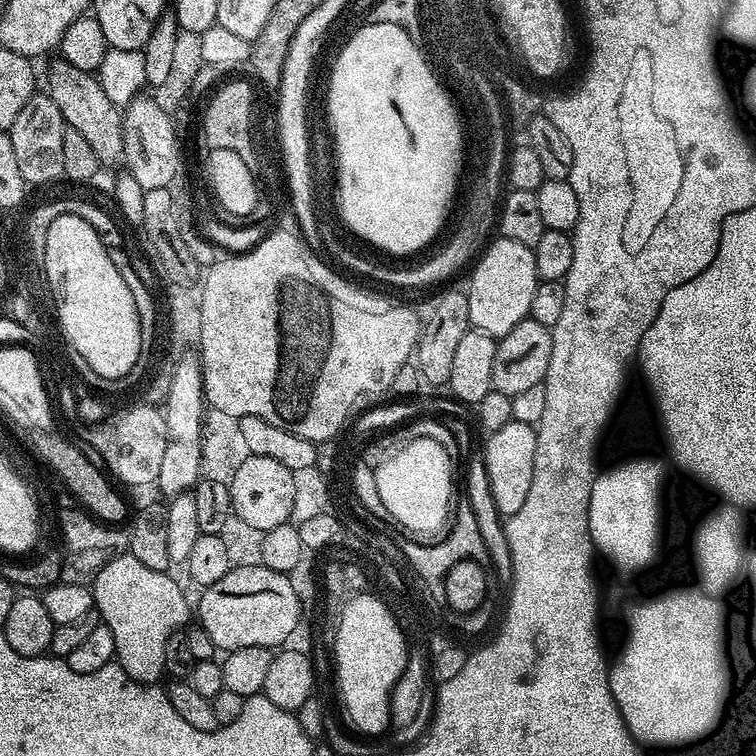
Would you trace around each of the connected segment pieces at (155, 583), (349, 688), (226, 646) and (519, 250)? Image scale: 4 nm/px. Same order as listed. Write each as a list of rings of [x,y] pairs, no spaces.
[[[121,554],[103,564],[100,571],[95,573],[93,580],[96,581],[90,584],[94,607],[99,610],[103,624],[110,626],[110,634],[114,634],[115,663],[119,664],[129,680],[138,684],[156,684],[159,676],[165,675],[166,642],[170,642],[174,633],[189,623],[188,600],[170,577],[168,572],[150,570],[150,566],[142,566],[138,558]]]
[[[368,594],[350,598],[340,609],[334,653],[336,684],[340,687],[347,723],[361,736],[383,737],[383,732],[390,728],[391,694],[409,655],[404,653],[404,644],[398,642],[394,626],[390,626],[388,612],[382,611]]]
[[[263,564],[231,567],[218,582],[203,589],[200,596],[199,627],[210,634],[214,646],[225,653],[242,646],[262,646],[279,649],[286,642],[290,630],[302,622],[300,596],[283,572],[265,568]]]
[[[496,238],[481,254],[472,272],[472,281],[466,285],[471,327],[497,338],[510,334],[518,322],[529,319],[528,311],[537,283],[532,249],[522,246],[522,242]]]

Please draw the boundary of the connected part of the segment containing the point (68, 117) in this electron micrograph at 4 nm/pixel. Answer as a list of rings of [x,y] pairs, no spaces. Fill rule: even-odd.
[[[56,58],[52,69],[48,72],[46,95],[54,102],[54,106],[58,106],[58,110],[62,110],[65,125],[78,130],[78,134],[86,138],[86,142],[100,159],[101,165],[116,163],[119,165],[123,161],[124,124],[121,109],[106,98],[102,86],[93,73],[78,70],[76,66],[70,66],[62,58]]]

